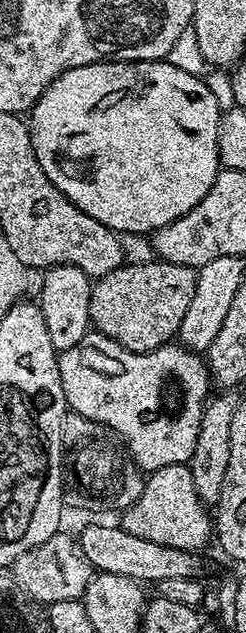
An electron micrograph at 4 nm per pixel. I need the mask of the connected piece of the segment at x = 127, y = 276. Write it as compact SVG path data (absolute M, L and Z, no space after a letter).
M158 258L150 259L144 264L125 262L117 270L98 277L91 286L89 314L94 331L113 338L113 342L125 346L125 350L152 352L162 344L172 343L178 337L185 310L189 310L189 302L193 302L193 294L197 290L199 274L196 269L184 264L170 264L167 260Z

